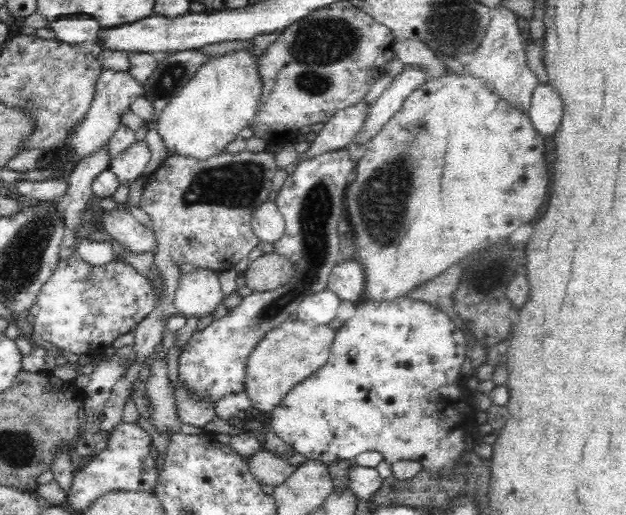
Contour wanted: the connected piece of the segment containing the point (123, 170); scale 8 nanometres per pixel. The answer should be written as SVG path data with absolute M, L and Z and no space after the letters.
M133 142L131 148L127 148L123 154L119 154L113 162L111 162L111 172L117 176L117 180L121 184L125 182L135 182L137 178L143 176L143 172L147 170L147 164L151 162L151 150L147 142Z

